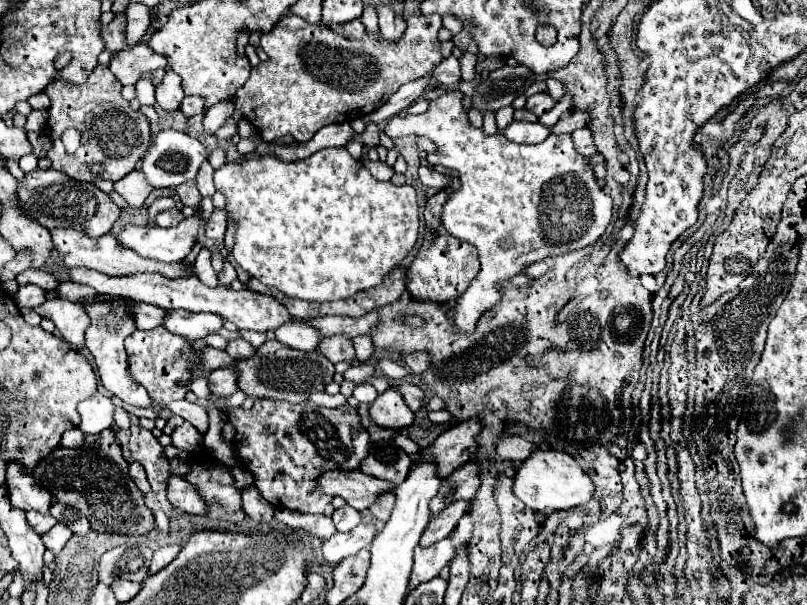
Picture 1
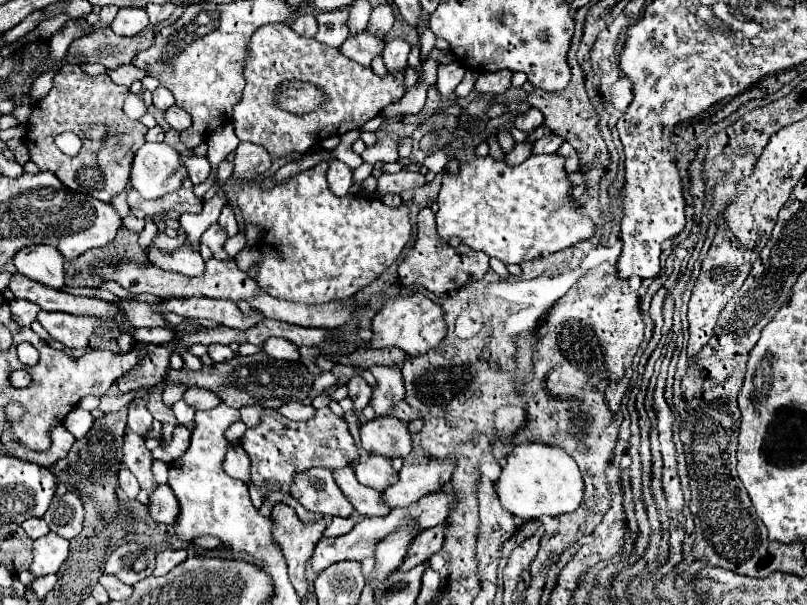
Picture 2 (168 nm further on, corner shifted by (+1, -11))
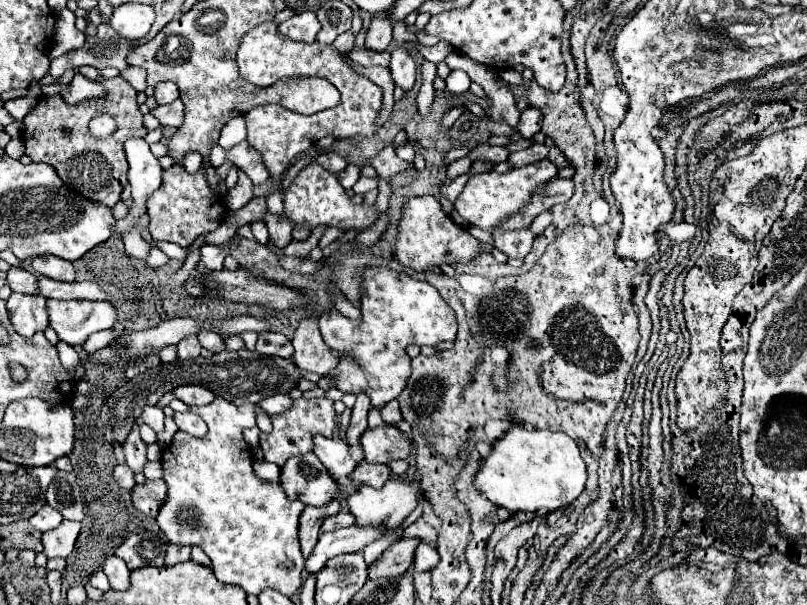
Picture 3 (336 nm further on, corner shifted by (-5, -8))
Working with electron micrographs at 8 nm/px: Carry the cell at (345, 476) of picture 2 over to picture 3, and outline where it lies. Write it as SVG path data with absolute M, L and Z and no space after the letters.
M315 437L315 449L313 453L319 457L319 461L327 467L331 475L337 477L337 483L345 487L347 493L357 491L361 485L353 483L349 479L349 473L355 469L355 461L349 457L349 447L343 439L329 439L329 437Z

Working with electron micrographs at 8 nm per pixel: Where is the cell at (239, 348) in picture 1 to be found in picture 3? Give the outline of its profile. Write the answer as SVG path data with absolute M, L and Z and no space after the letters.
M199 331L197 337L199 337L199 343L201 343L203 349L209 349L213 353L221 353L225 349L223 339L217 333L213 333L213 331Z

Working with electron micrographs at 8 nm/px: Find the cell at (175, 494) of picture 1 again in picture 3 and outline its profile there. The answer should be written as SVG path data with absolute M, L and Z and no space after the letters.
M145 479L145 483L135 485L131 497L135 509L139 509L149 517L155 517L167 497L167 485L163 479Z

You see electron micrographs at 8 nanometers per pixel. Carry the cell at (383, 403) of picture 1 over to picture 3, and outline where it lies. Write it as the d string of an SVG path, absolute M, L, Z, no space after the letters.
M393 425L367 429L361 435L363 461L367 463L389 463L393 459L407 459L411 441Z

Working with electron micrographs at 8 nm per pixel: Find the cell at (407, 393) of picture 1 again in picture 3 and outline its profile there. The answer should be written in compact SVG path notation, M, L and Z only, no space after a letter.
M391 267L363 269L359 311L361 311L361 321L347 319L345 315L341 315L335 309L321 315L321 323L319 323L321 337L331 351L341 355L337 367L331 369L331 373L327 377L331 377L335 381L335 387L343 393L355 393L355 395L365 393L371 399L371 405L377 409L381 409L385 403L395 399L403 391L403 387L409 379L411 363L409 363L409 355L405 353L405 347L409 343L417 343L419 346L435 346L443 341L455 341L455 333L457 333L455 313L441 299L437 289L433 285L429 285L427 281L417 281L417 279L409 277L407 273L393 271Z

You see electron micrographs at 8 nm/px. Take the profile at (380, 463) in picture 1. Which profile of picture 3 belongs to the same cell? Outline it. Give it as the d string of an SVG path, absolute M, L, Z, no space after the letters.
M357 463L355 467L355 473L351 473L351 479L353 481L363 481L363 485L369 485L369 487L383 487L389 479L391 471L387 465L371 465L371 463Z

